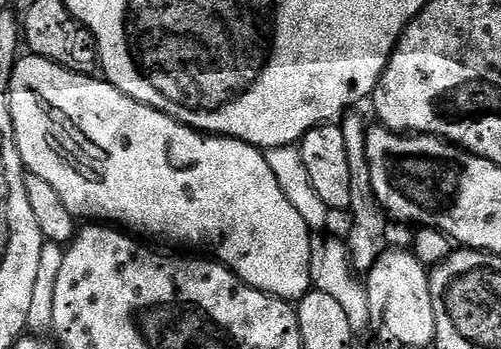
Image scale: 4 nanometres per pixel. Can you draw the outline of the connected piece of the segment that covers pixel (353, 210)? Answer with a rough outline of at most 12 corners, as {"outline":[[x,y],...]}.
{"outline":[[341,120],[352,173],[350,263],[368,273],[387,250],[388,216],[372,189],[368,123]]}

